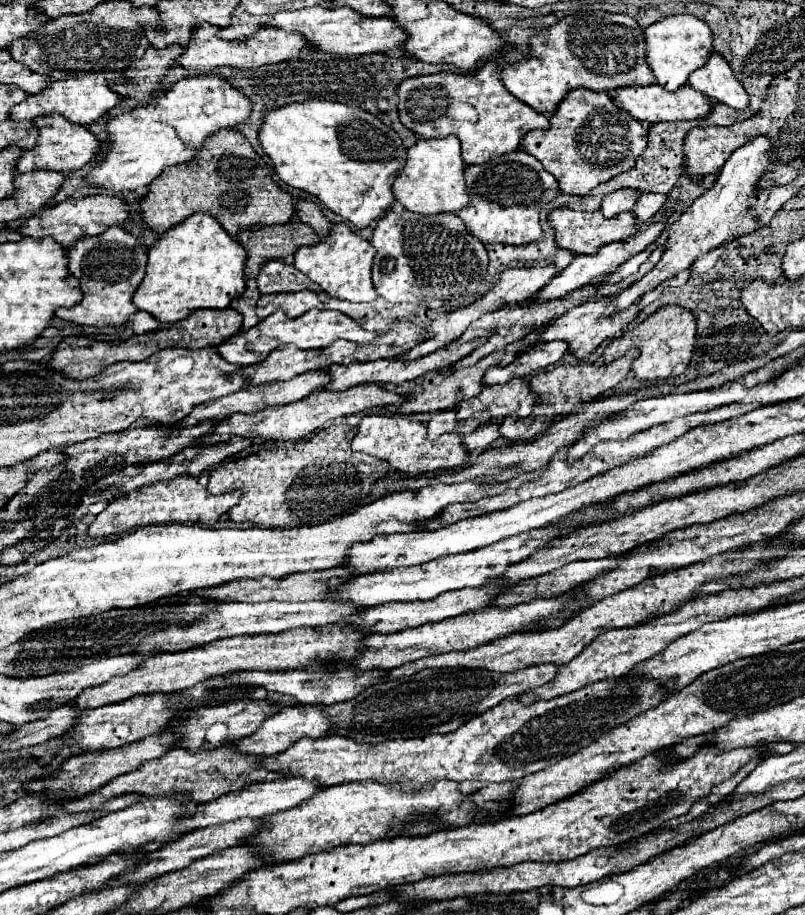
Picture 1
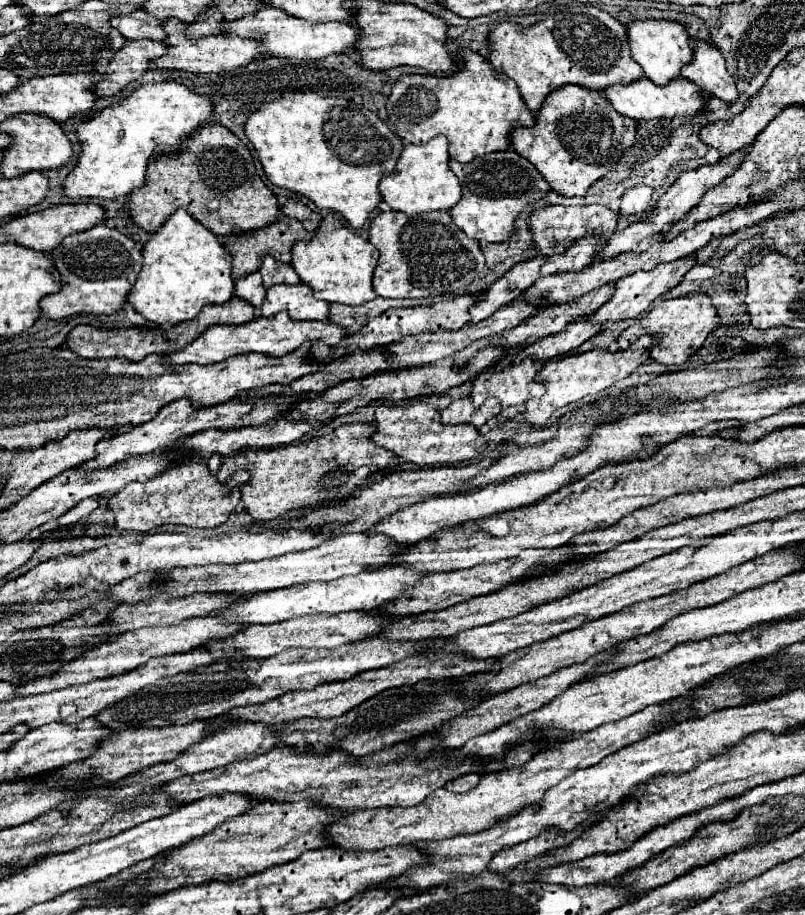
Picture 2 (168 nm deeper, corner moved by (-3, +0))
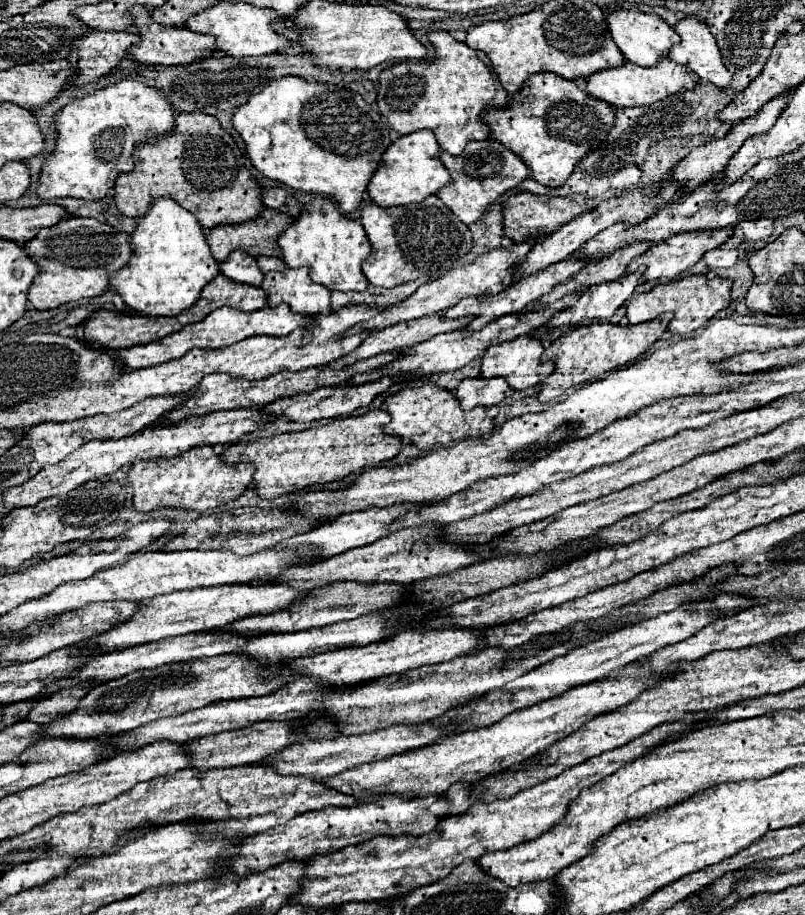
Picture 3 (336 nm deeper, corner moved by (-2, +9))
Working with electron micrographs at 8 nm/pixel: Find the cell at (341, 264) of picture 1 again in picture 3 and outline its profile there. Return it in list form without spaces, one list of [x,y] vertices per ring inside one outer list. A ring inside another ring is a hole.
[[[317,197],[303,205],[301,215],[279,235],[277,243],[283,249],[283,261],[287,267],[307,267],[313,281],[331,291],[363,291],[369,287],[369,281],[361,271],[361,263],[369,257],[371,241],[367,239],[363,225],[339,213],[331,199]]]

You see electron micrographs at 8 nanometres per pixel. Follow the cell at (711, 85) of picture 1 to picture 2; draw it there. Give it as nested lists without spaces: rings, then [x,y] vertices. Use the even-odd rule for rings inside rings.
[[[690,40],[692,48],[692,62],[688,66],[682,66],[680,76],[692,80],[696,86],[700,86],[702,92],[716,96],[724,102],[738,100],[738,90],[734,86],[734,80],[730,78],[724,58],[718,52],[718,48],[704,40]]]

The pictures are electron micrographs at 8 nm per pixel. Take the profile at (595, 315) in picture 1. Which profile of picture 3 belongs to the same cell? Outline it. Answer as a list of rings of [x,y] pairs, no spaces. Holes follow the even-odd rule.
[[[731,229],[705,231],[705,233],[679,233],[679,235],[675,235],[675,237],[669,237],[665,243],[659,243],[659,245],[649,247],[649,249],[647,249],[643,255],[639,255],[629,267],[631,267],[631,269],[645,267],[645,271],[643,271],[643,281],[645,281],[645,283],[649,283],[649,281],[659,281],[659,279],[673,281],[673,279],[681,277],[689,267],[693,267],[707,251],[719,247],[719,245],[725,243],[729,237],[731,237]]]

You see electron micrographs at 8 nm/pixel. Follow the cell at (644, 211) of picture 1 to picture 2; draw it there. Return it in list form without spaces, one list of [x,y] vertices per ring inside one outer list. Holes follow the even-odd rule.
[[[638,184],[626,190],[626,194],[620,198],[620,212],[628,216],[642,216],[648,202],[652,200],[652,188]]]

